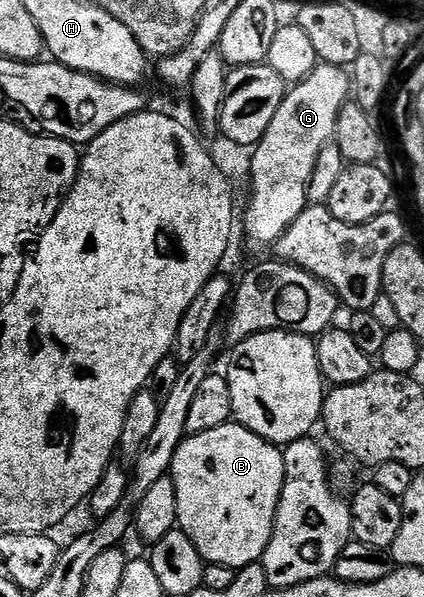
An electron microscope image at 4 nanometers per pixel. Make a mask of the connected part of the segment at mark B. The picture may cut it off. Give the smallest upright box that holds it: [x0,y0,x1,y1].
[170,421,284,569]

